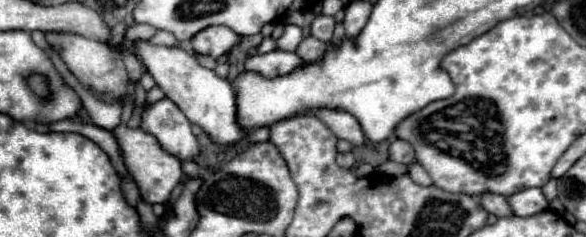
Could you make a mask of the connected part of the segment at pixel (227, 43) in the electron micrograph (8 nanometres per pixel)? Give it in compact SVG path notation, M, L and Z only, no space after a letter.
M213 26L213 28L205 28L205 32L199 32L191 40L191 46L197 54L207 54L217 60L219 56L229 54L233 48L239 48L241 40L243 38L233 30L225 26Z

